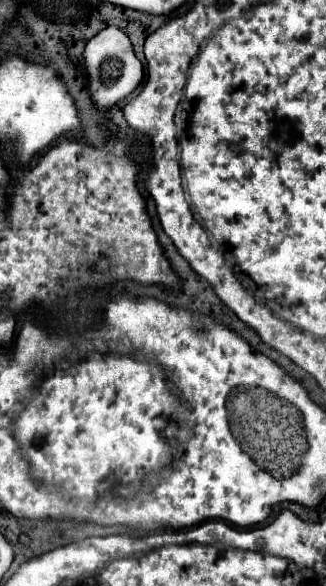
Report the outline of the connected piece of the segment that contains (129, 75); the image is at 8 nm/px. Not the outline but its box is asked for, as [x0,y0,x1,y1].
[84,25,142,109]

